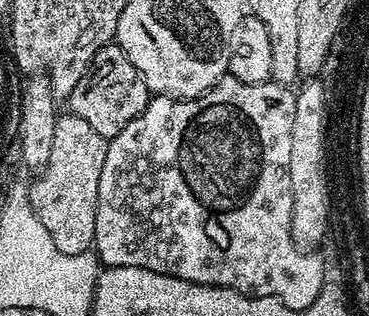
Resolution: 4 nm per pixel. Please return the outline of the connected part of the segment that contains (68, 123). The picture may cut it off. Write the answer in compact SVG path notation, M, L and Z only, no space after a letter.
M69 112L63 113L56 124L56 136L52 136L52 154L48 164L40 171L50 188L50 178L54 178L52 200L42 200L42 206L52 206L56 200L56 212L48 214L48 224L56 224L56 230L48 230L56 248L68 252L68 256L82 254L91 249L96 236L96 204L100 192L100 168L104 168L107 139L94 131L88 123Z

